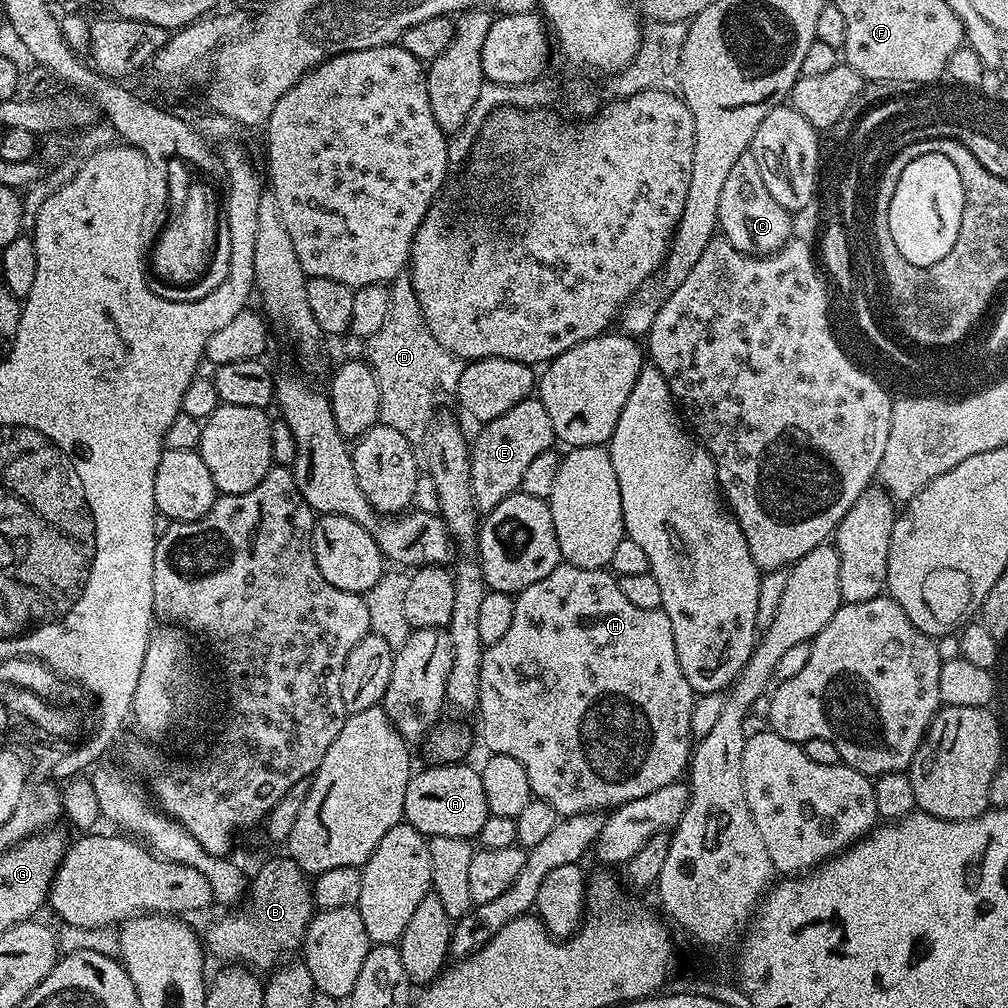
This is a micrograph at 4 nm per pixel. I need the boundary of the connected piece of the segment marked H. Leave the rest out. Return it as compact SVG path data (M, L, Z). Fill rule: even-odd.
M561 562L553 572L546 574L546 578L542 578L542 582L534 582L534 586L530 586L524 592L519 593L515 597L515 601L514 618L510 621L510 630L506 630L506 638L498 638L498 642L487 645L484 649L484 657L482 658L478 717L480 716L480 736L484 739L485 746L489 748L487 751L492 754L506 754L510 758L518 758L518 762L522 762L522 766L526 770L526 778L530 778L533 797L550 802L550 806L554 806L557 817L560 818L582 814L583 812L600 812L601 810L605 810L604 808L615 810L620 805L630 802L634 798L642 798L646 794L654 794L654 790L662 790L662 786L677 783L683 777L680 775L683 772L685 775L686 769L689 767L694 747L694 740L690 733L692 730L692 708L696 705L696 696L693 693L690 682L686 682L686 674L682 674L682 666L678 662L678 654L674 650L674 630L667 614L660 608L642 610L638 606L633 606L627 600L626 594L622 594L619 579L611 571L603 568L579 568L567 562Z

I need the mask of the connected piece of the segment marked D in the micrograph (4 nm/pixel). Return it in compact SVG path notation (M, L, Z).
M411 271L399 272L391 280L390 287L390 314L386 318L386 326L363 341L362 356L374 370L374 378L378 378L379 423L394 426L394 430L398 430L398 434L407 440L419 442L429 435L437 419L436 407L444 392L455 393L465 361L445 350L430 334L420 309L418 294L412 285Z

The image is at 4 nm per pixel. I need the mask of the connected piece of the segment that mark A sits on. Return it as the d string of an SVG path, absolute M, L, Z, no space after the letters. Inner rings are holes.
M468 762L432 764L415 773L406 786L404 820L415 826L425 838L479 837L486 818L490 815L486 806L486 790L482 790L480 768L471 768Z

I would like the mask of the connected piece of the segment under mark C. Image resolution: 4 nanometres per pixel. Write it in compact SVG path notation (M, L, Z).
M751 151L744 152L730 169L730 175L722 186L722 198L718 202L718 218L723 239L729 240L735 248L749 256L770 256L793 235L793 213L774 202L774 194L766 190L762 170L758 170L758 162L752 157Z

